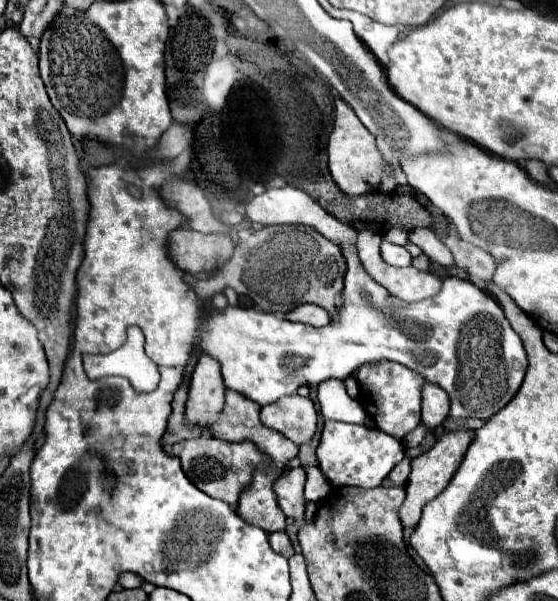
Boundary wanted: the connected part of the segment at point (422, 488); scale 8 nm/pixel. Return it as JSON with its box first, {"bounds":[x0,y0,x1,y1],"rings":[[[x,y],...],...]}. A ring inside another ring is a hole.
{"bounds":[400,428,474,528],"rings":[[[470,428],[444,430],[442,436],[436,440],[436,444],[428,452],[412,458],[412,462],[410,462],[412,472],[410,472],[408,482],[406,482],[406,500],[400,508],[400,520],[404,526],[414,528],[420,520],[422,508],[432,500],[432,496],[436,498],[450,484],[450,480],[452,480],[454,472],[458,470],[458,466],[462,464],[462,458],[464,458],[472,440],[474,440],[474,430],[470,430]]]}

